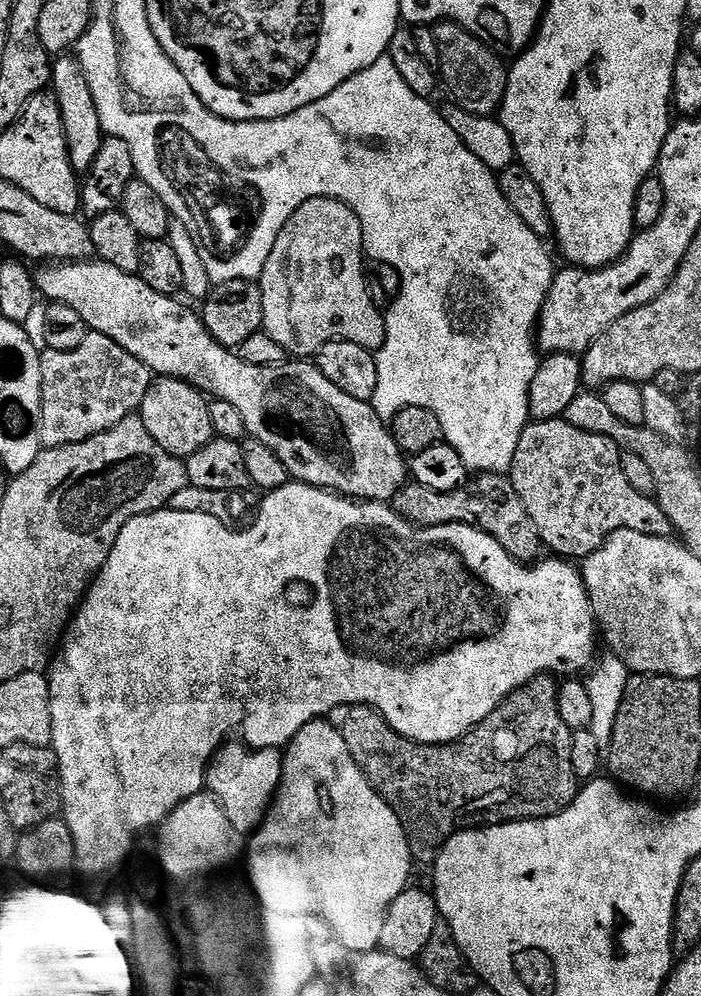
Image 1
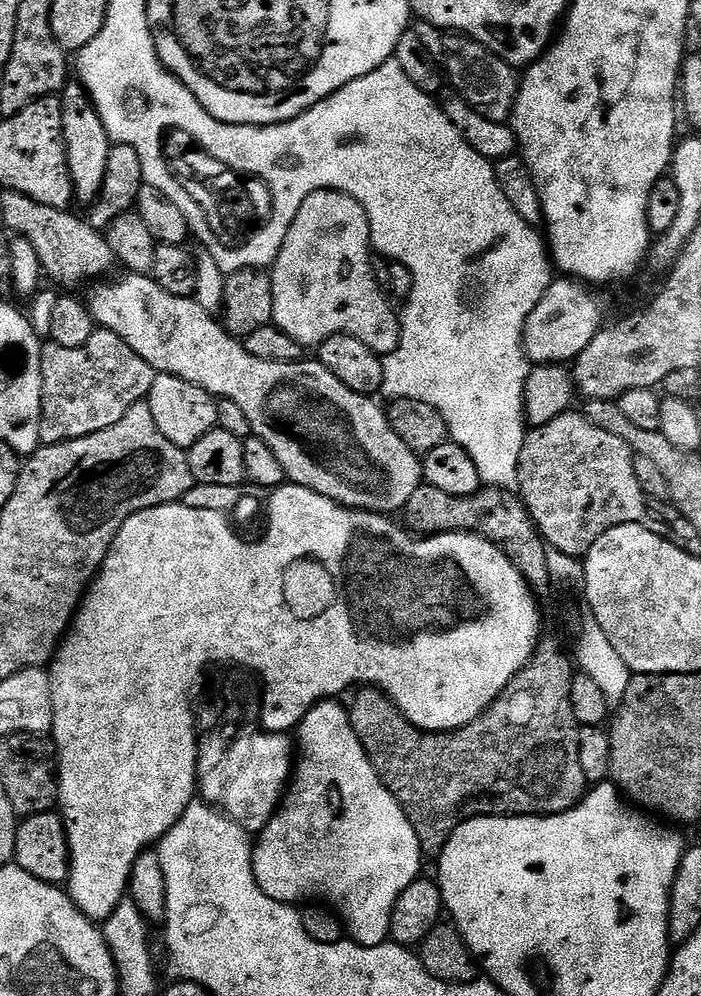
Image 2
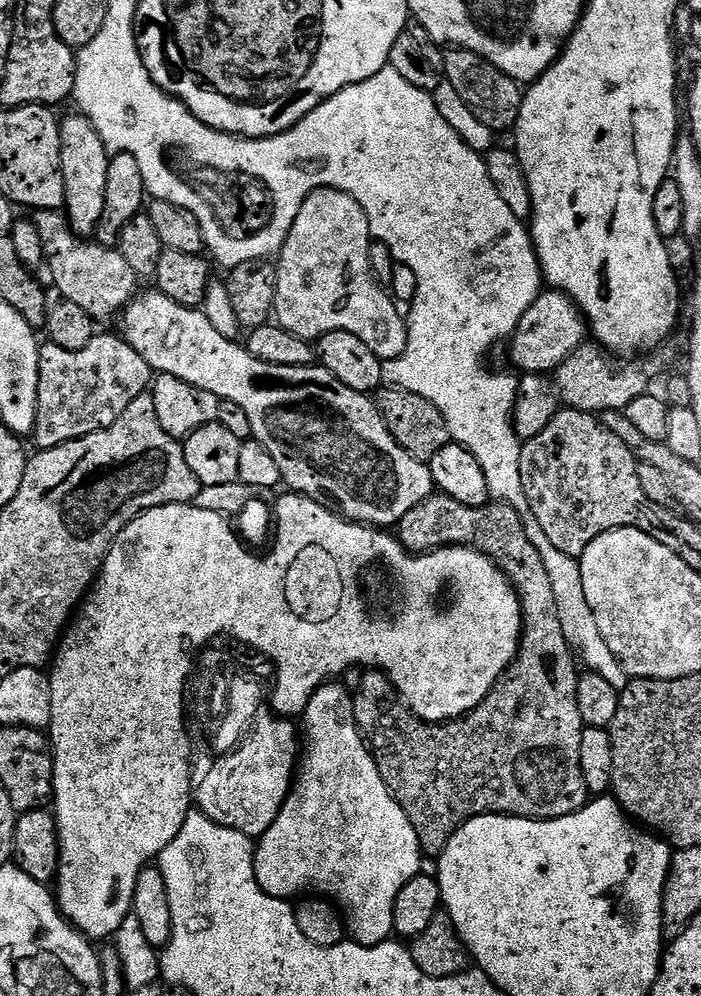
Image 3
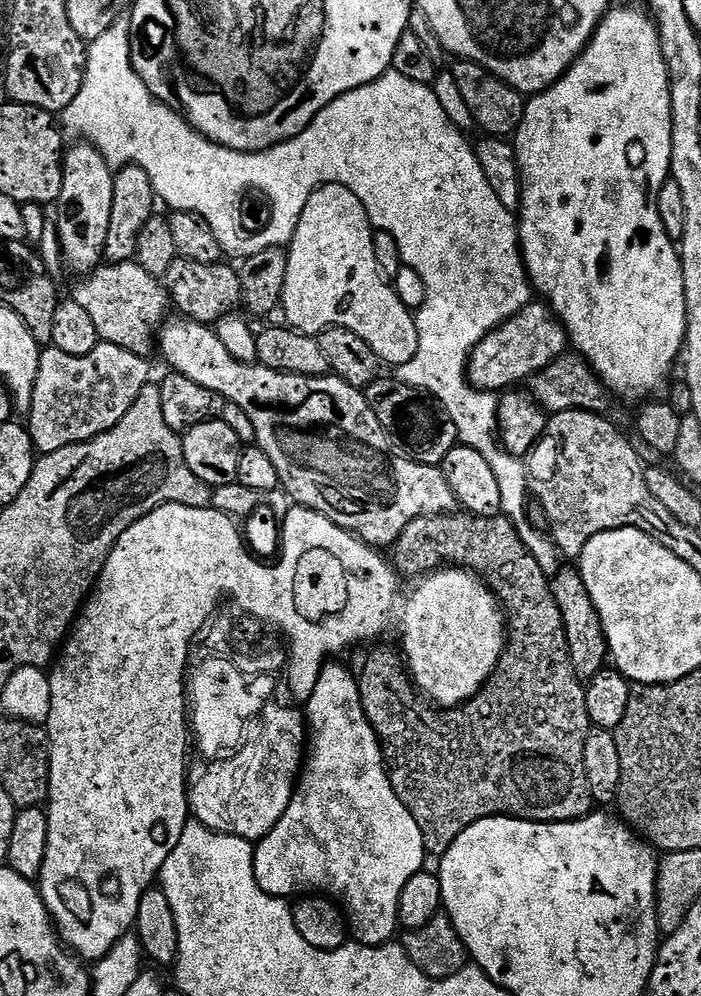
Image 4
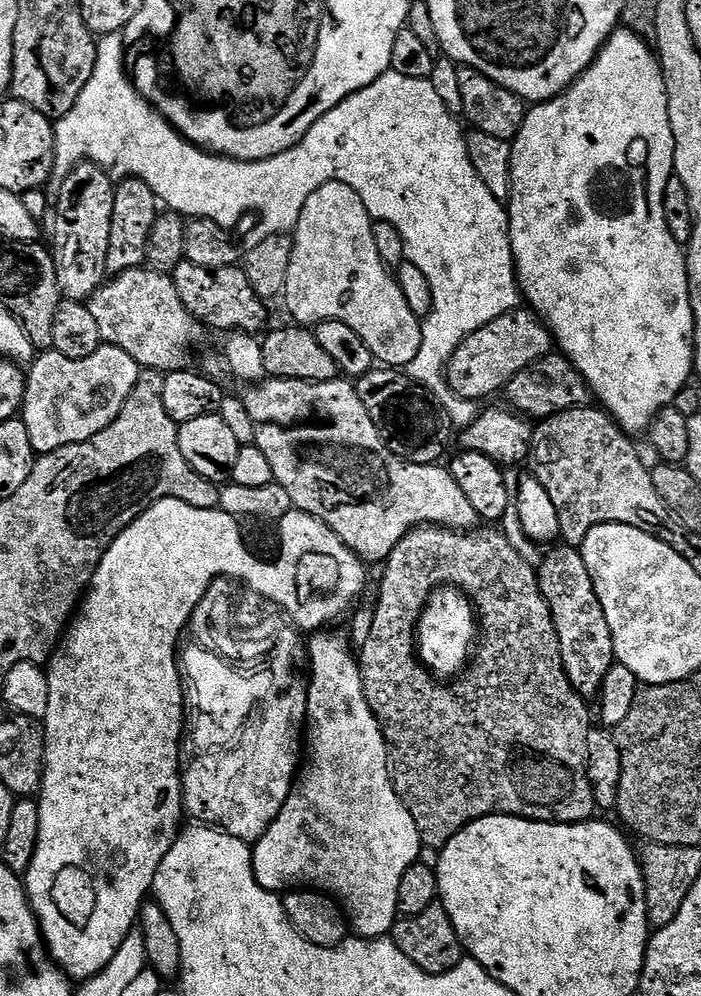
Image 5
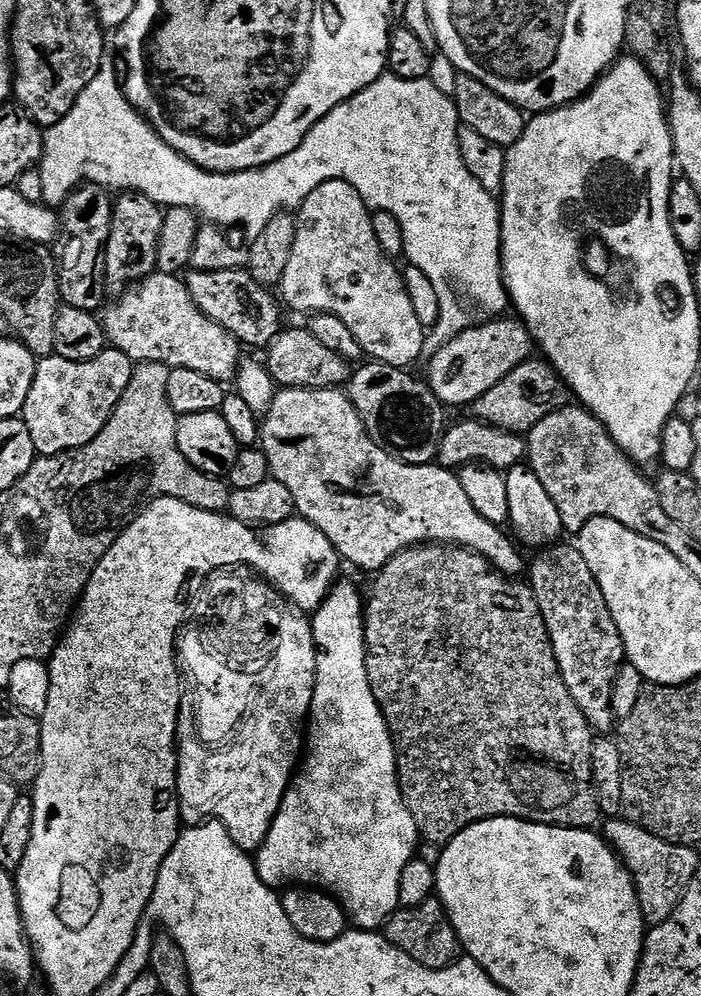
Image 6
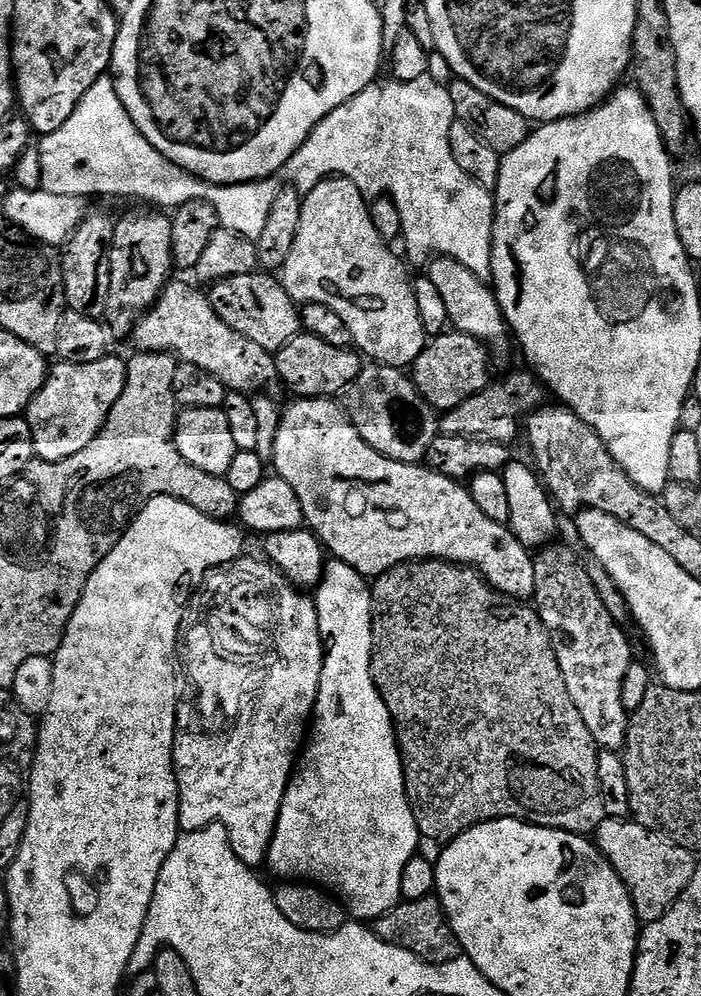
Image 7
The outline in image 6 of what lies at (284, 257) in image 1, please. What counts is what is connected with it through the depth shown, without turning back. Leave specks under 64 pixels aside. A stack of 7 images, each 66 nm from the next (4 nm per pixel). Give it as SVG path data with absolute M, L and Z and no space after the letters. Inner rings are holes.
M331 180L318 186L318 190L306 198L295 217L294 246L290 250L290 262L286 265L286 274L280 280L278 292L281 292L279 295L283 303L287 307L289 304L296 312L328 312L346 322L350 334L354 334L362 346L365 357L395 368L407 369L412 366L408 364L424 356L426 330L418 322L401 269L396 269L384 257L384 248L376 237L372 219L373 213L362 202L358 190L354 190L354 186L345 180Z

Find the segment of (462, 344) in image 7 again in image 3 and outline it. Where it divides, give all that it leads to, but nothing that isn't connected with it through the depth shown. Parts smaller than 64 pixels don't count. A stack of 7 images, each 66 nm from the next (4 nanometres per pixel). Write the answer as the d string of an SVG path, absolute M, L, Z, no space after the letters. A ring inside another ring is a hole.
M555 290L541 291L540 296L522 314L516 331L510 337L512 360L524 374L552 374L557 366L566 362L570 354L586 340L586 324L580 315L580 309L572 303L569 296Z

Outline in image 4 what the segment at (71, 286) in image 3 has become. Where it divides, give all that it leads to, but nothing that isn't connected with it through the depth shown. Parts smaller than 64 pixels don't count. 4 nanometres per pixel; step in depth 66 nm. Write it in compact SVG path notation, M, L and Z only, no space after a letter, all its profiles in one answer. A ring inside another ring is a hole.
M135 262L105 263L81 280L84 281L77 286L74 301L90 314L99 339L105 344L122 346L122 350L130 350L139 356L151 357L154 333L165 323L167 312L170 312L170 297L163 283L146 274L146 270Z

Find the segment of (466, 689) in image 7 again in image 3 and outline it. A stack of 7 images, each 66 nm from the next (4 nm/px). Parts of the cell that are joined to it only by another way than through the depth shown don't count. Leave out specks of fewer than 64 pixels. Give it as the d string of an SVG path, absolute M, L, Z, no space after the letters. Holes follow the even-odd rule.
M433 494L427 496L418 506L414 506L414 510L410 510L410 514L406 514L406 518L400 520L398 539L400 545L413 554L433 552L435 548L474 545L476 551L490 557L500 567L501 572L507 576L508 583L516 589L516 594L520 597L520 618L522 621L520 649L517 650L516 657L512 659L512 665L504 672L500 681L492 687L488 697L473 712L466 713L459 720L449 720L443 724L427 724L425 720L419 720L413 712L404 707L396 695L396 687L390 683L383 672L365 671L361 675L364 677L361 678L360 685L354 688L352 705L354 706L356 724L360 727L360 732L368 747L372 749L372 756L376 759L376 765L382 774L382 782L386 782L390 794L402 806L406 818L410 818L410 826L414 826L414 834L418 834L421 853L439 858L446 850L451 836L468 820L479 816L520 816L523 820L557 820L563 816L574 814L579 808L584 807L590 799L588 787L582 778L582 761L578 758L578 749L582 747L582 734L586 727L582 714L578 710L578 682L581 673L576 672L578 660L572 651L572 645L566 642L566 638L562 634L562 622L558 619L558 606L554 602L554 586L550 586L550 574L546 574L546 566L542 563L542 554L538 554L538 550L534 550L534 545L530 543L530 538L526 538L526 530L522 527L522 518L508 504L489 502L475 508L474 506L462 506L462 502L454 502L454 498L449 496Z

